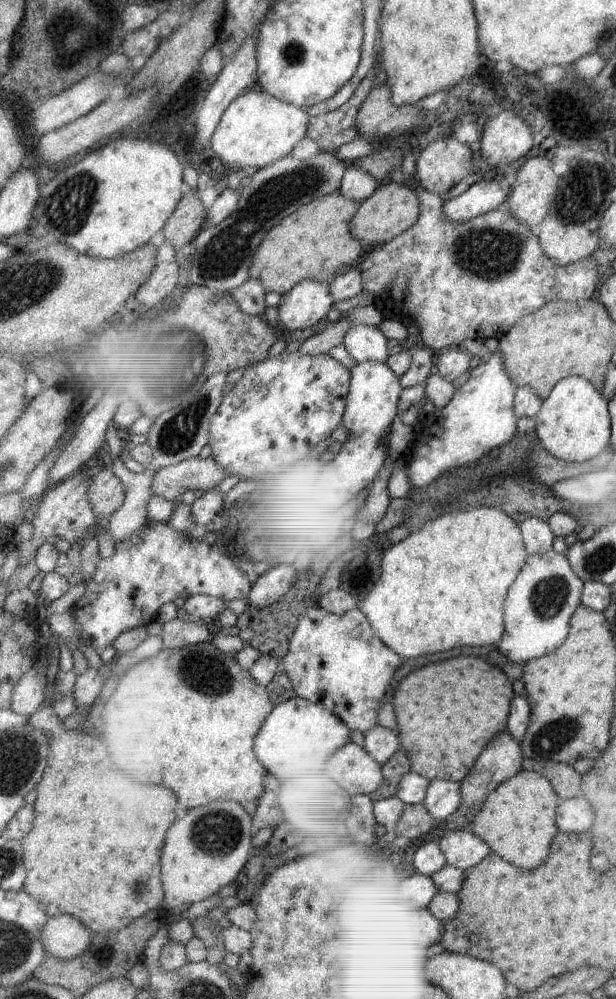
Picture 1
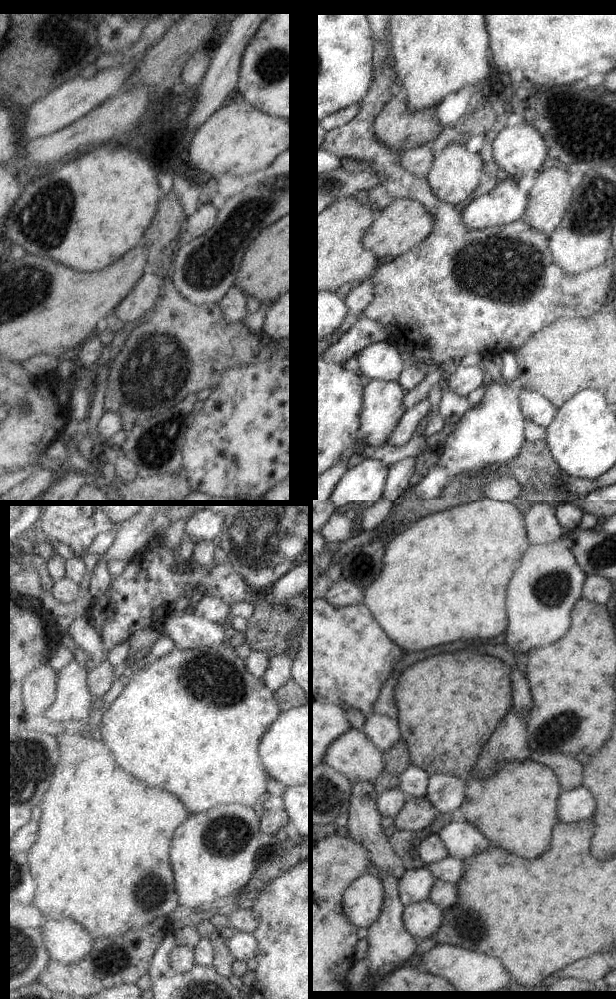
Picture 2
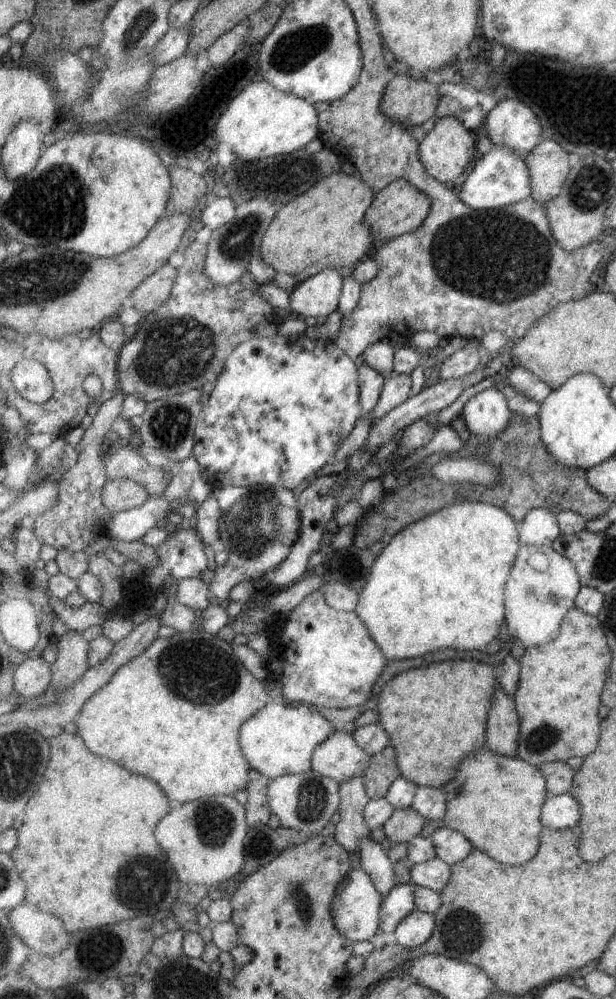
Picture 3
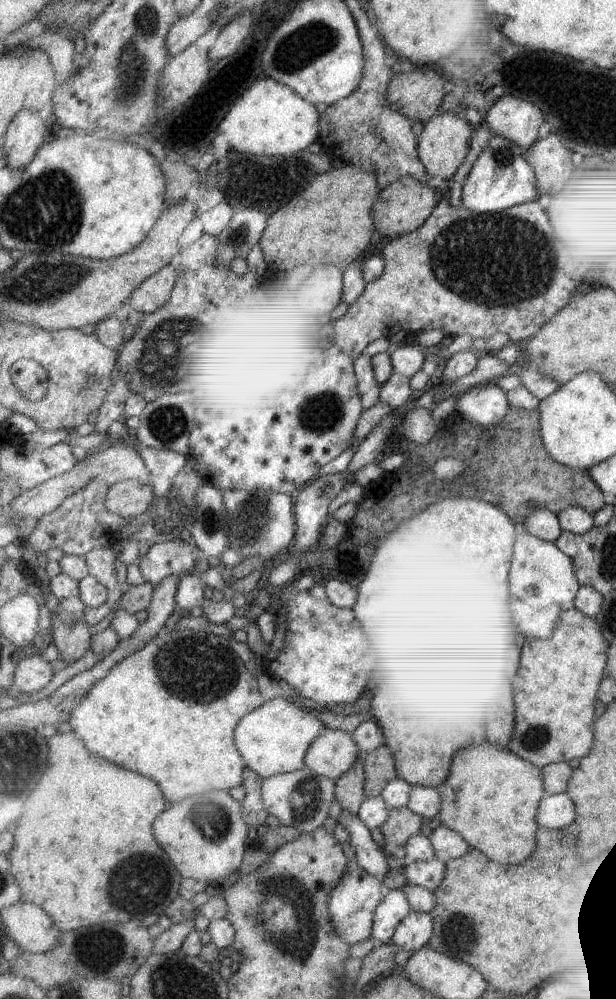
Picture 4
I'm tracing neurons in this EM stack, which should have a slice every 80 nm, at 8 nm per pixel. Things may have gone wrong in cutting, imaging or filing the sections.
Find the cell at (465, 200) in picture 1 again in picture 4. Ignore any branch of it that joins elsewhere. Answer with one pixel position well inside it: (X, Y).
(503, 177)

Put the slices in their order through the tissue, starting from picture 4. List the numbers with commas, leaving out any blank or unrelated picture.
4, 3, 2, 1

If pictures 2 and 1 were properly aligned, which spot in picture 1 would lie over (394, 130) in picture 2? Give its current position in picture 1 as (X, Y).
(384, 116)

